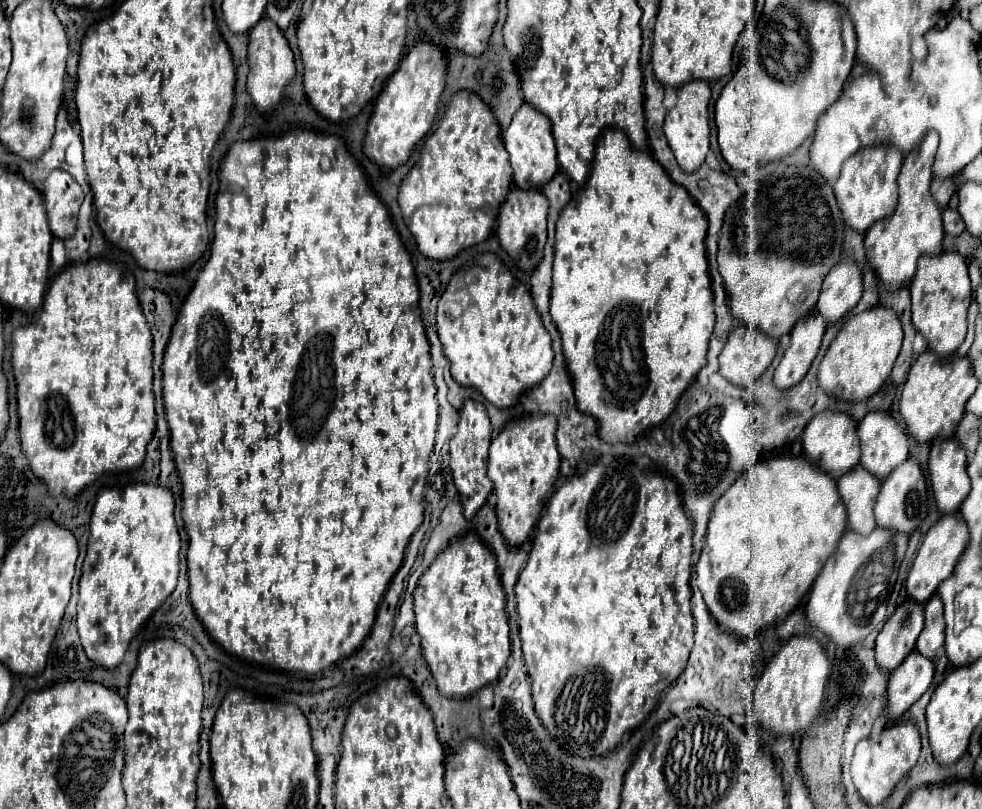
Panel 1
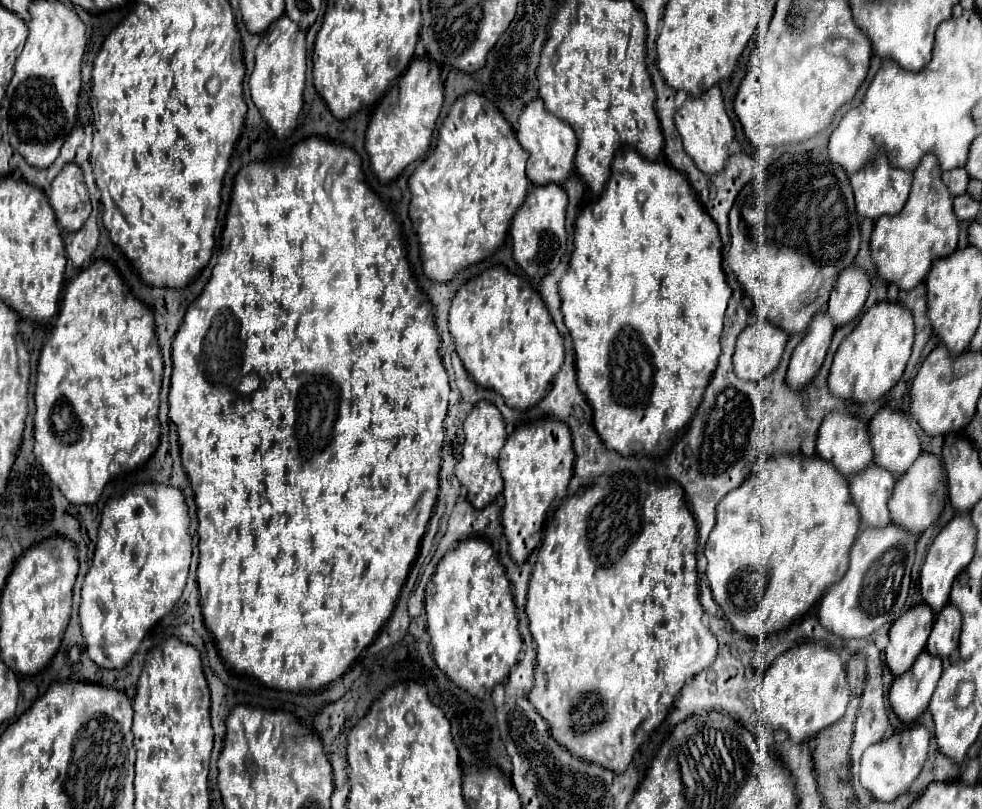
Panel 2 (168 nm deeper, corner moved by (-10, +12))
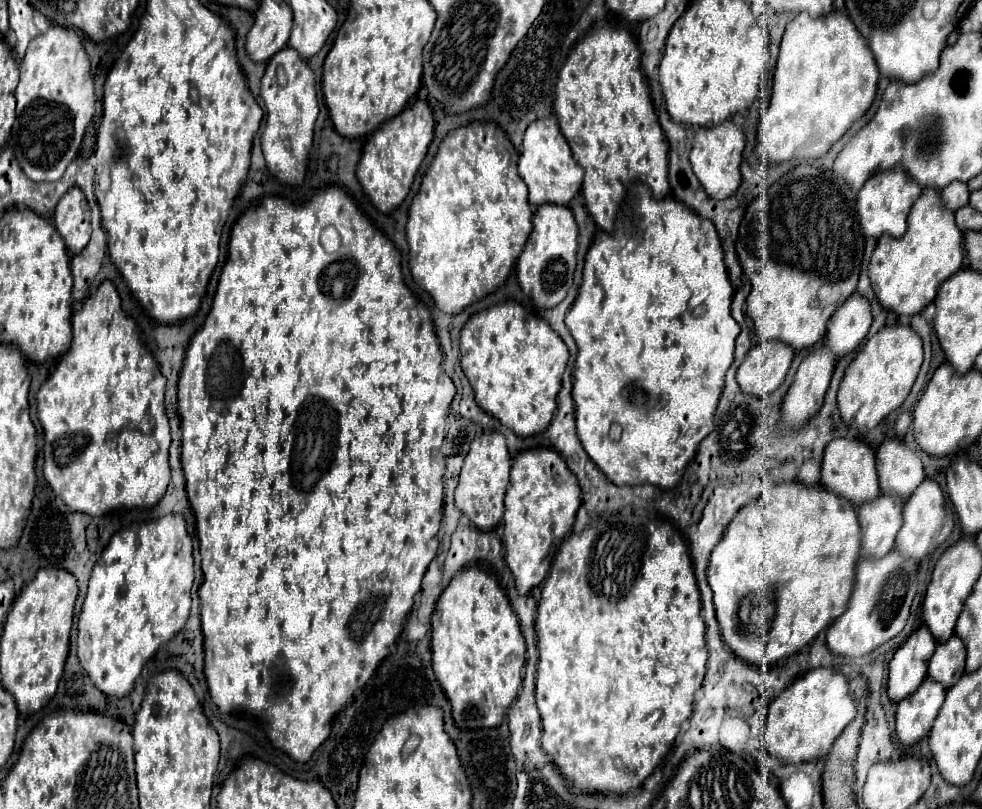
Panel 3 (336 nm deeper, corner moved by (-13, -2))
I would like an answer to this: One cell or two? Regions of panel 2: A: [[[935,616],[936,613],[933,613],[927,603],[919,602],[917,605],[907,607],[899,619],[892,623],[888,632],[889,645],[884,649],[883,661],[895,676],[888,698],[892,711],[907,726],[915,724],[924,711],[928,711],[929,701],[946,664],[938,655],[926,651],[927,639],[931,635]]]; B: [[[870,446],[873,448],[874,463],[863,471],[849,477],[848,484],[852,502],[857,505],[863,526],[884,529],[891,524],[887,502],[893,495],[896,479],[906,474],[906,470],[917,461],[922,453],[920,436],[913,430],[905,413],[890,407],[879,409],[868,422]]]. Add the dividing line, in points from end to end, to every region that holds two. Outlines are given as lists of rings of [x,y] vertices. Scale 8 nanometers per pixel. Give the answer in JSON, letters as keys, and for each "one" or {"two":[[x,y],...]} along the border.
{"A":{"two":[[925,651],[914,660],[908,670],[895,677]]},"B":{"two":[[874,463],[886,469],[895,479]]}}

